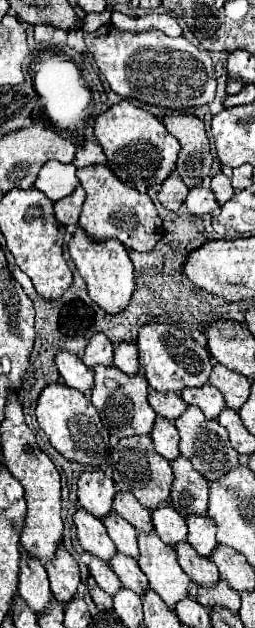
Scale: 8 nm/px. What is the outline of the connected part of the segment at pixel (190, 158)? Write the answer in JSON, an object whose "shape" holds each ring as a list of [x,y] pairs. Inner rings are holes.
{"shape":[[[171,113],[163,119],[163,123],[167,131],[181,143],[177,173],[181,175],[183,183],[187,187],[201,185],[203,179],[209,177],[213,163],[203,121],[187,113]]]}

